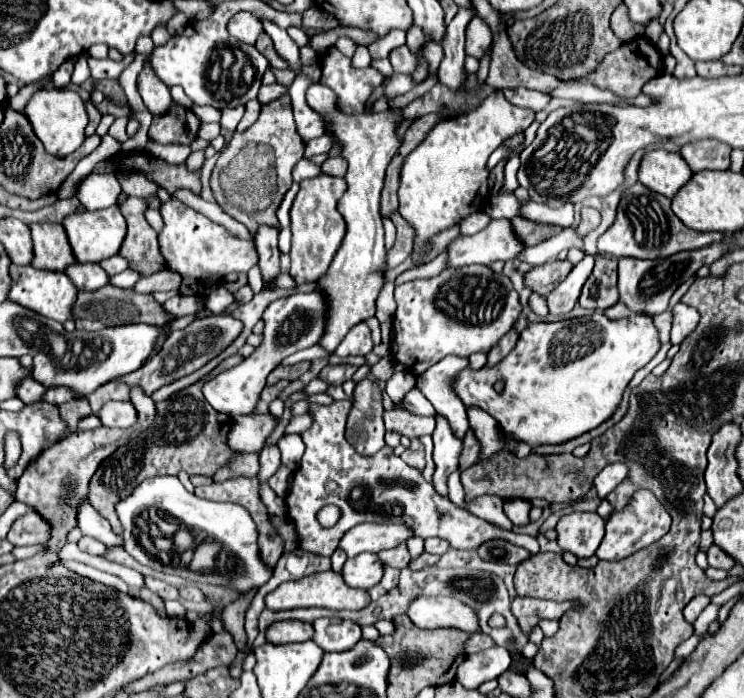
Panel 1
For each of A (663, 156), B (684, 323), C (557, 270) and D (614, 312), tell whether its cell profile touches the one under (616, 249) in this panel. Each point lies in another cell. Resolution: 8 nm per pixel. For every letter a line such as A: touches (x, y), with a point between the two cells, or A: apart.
A: touches (654, 191)
B: apart
C: apart
D: apart

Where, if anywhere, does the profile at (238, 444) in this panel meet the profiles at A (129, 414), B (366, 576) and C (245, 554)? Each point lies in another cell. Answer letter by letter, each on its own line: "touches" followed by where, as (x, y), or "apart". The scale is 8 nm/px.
A: apart
B: apart
C: apart

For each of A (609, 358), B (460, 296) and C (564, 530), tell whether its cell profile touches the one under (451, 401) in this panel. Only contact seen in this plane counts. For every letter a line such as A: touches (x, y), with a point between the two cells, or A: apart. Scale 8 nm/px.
A: touches (453, 389)
B: touches (441, 359)
C: apart

